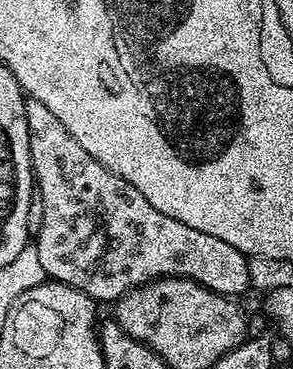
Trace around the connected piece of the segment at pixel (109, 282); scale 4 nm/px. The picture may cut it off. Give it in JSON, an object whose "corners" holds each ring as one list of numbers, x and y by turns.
{"corners":[[26,97,25,115,35,190,41,199,43,212,35,245,46,279,67,284,91,296,98,304,116,303,128,290,134,290,144,282,153,282,156,278,190,278,211,288,211,292,230,296,241,296,237,294,250,289,249,258,239,252,239,248,231,248,231,244,224,240,207,236,207,232,199,232,199,228,183,224,183,220,175,220,175,216,163,216,159,208,151,208,147,196,99,164,99,160,95,160,95,156,91,156,91,152,87,152,87,148,83,148,83,144,79,144,67,128,63,128,59,116,50,112,47,104,39,104,39,100]]}

